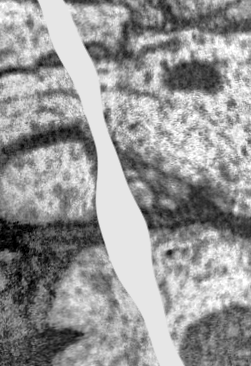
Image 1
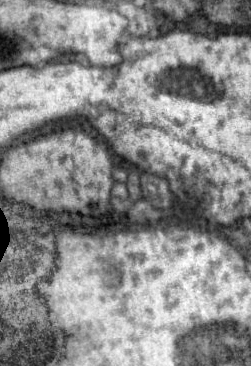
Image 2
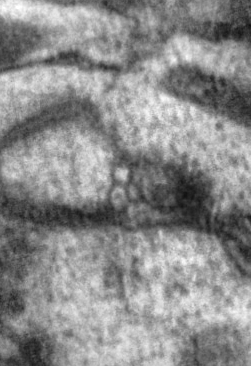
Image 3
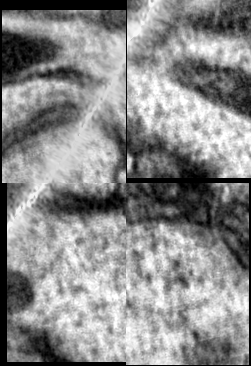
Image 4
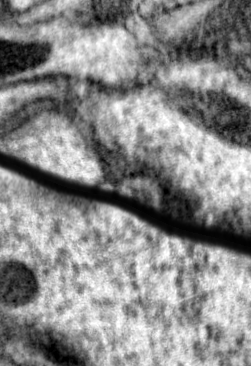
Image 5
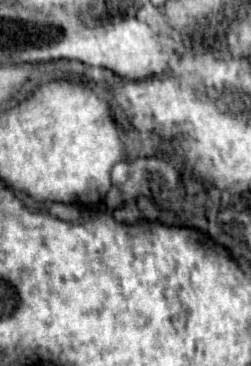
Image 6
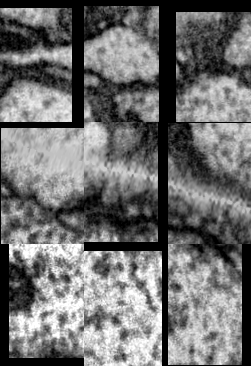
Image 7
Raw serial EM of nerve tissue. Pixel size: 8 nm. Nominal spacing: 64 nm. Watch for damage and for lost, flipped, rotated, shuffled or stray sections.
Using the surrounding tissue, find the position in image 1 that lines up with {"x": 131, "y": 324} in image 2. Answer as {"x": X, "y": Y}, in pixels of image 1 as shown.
{"x": 125, "y": 326}

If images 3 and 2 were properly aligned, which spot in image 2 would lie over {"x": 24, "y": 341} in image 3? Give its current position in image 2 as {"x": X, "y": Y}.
{"x": 24, "y": 341}

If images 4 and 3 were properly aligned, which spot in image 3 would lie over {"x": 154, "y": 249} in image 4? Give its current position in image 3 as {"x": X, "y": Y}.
{"x": 153, "y": 255}

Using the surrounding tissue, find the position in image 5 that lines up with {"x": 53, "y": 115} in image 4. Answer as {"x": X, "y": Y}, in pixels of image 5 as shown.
{"x": 39, "y": 120}

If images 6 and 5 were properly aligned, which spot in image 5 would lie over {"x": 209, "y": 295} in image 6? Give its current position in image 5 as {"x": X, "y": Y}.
{"x": 224, "y": 276}

